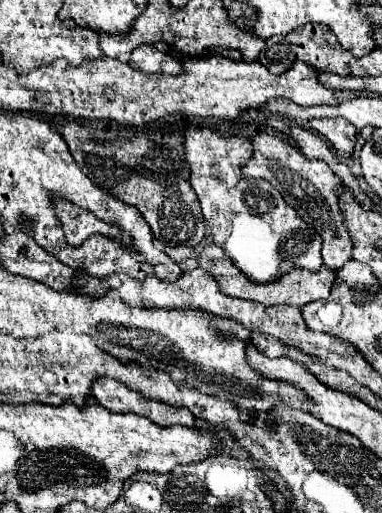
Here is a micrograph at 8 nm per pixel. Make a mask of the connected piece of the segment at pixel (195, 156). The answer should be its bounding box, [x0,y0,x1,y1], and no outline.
[185,127,321,283]

